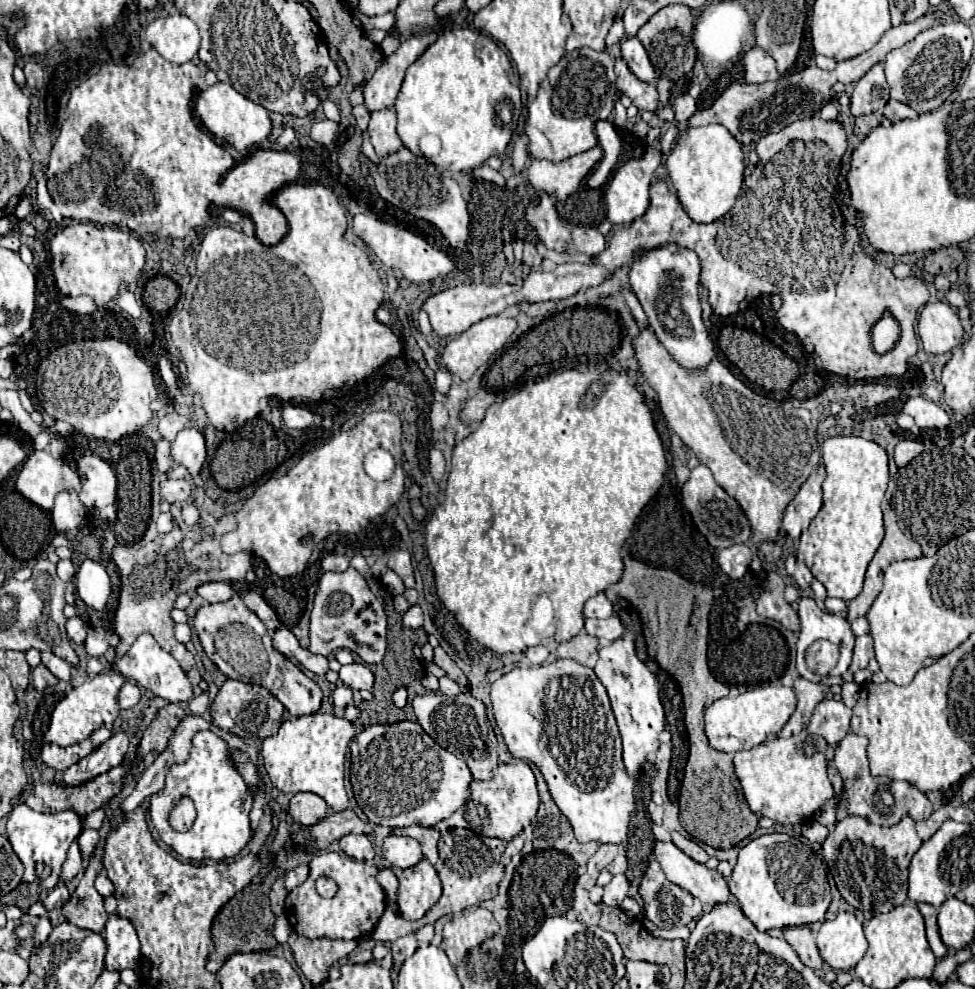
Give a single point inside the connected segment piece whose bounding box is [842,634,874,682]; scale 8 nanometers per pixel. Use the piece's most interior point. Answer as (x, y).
(864, 650)

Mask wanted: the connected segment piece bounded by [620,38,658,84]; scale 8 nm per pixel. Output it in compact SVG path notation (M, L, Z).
M626 38L622 44L620 44L620 52L622 52L622 58L628 62L630 70L642 78L644 82L650 82L650 84L656 84L658 80L658 74L654 70L654 64L650 62L650 56L646 52L646 48L642 46L642 42L638 38Z

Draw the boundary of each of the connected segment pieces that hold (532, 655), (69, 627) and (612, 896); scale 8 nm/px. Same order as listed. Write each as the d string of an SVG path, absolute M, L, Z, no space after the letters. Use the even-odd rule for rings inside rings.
M534 646L534 648L528 648L528 650L526 650L526 658L528 658L534 666L540 666L542 662L546 662L548 656L550 656L550 652L548 652L546 646Z
M70 618L66 622L66 632L68 632L68 638L74 642L74 644L82 644L86 640L86 632L88 632L88 626L78 618Z
M616 874L608 886L604 886L602 902L606 906L620 906L622 900L628 896L628 878L624 874Z

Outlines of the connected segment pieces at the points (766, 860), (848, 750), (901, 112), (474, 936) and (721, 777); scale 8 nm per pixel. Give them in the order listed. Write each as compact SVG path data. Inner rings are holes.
M766 834L754 838L738 852L738 864L734 866L728 882L730 894L758 930L766 932L772 928L790 928L824 920L832 896L826 882L826 868L816 868L810 864L812 854L814 852L810 846L788 834ZM804 864L808 864L806 870ZM790 886L794 886L794 890Z
M848 732L838 742L834 758L830 760L830 766L838 770L842 782L844 782L844 790L846 790L844 802L848 806L848 814L860 816L860 818L864 818L872 824L878 824L878 826L894 826L906 816L910 816L916 822L930 818L932 804L926 798L926 794L922 794L920 790L914 790L914 786L910 786L908 782L890 782L890 778L872 778L870 776L866 746L868 746L866 736Z
M888 100L886 108L884 108L884 116L890 122L896 122L896 120L904 120L904 118L918 118L918 112L914 112L910 106L906 106L898 100Z
M476 908L462 916L454 916L450 922L444 924L442 948L452 966L458 966L468 954L468 950L482 944L496 932L498 924L492 912L486 908Z
M678 682L684 698L684 722L688 730L690 756L680 788L680 824L684 830L698 842L704 842L712 848L728 850L748 838L756 826L758 816L748 808L740 782L734 774L732 756L718 752L708 744L704 734L704 710L716 700L728 696L728 688L720 682Z

